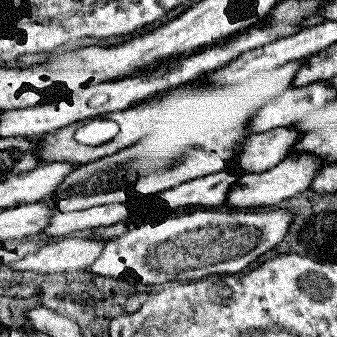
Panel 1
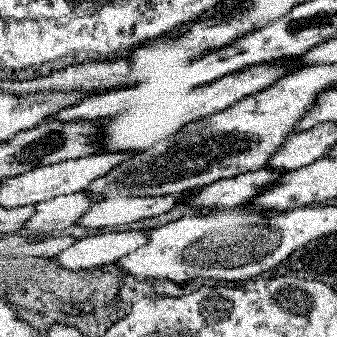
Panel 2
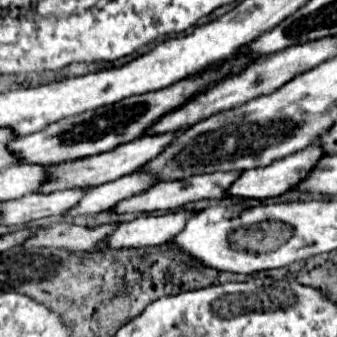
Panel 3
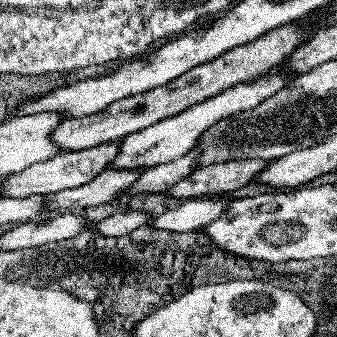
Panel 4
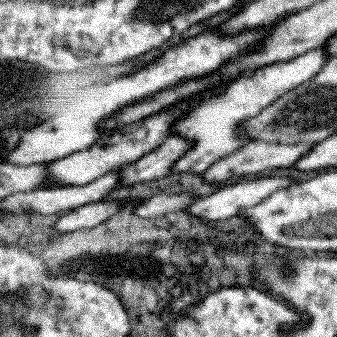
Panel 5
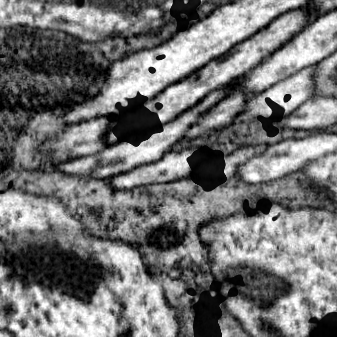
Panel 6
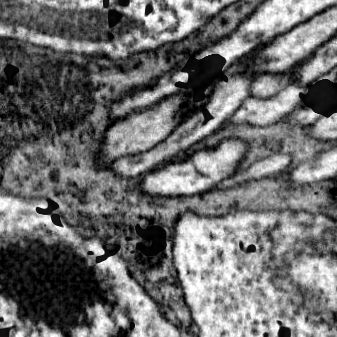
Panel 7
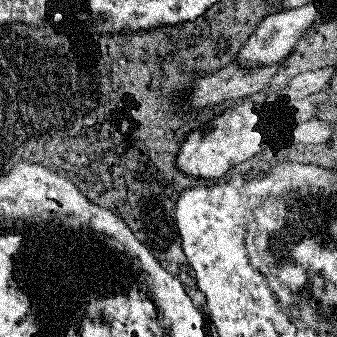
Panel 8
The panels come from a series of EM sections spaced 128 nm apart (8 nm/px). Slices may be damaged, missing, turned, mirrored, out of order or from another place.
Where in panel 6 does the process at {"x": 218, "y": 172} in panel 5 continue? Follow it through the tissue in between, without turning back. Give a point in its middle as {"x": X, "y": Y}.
{"x": 318, "y": 115}

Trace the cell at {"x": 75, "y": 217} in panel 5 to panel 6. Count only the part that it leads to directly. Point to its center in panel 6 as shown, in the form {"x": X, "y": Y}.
{"x": 175, "y": 165}

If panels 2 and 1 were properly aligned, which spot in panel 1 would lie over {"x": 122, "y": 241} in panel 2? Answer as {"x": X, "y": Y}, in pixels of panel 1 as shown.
{"x": 129, "y": 233}

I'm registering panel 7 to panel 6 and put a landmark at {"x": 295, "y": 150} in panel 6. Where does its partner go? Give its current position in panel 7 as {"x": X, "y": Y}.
{"x": 281, "y": 177}

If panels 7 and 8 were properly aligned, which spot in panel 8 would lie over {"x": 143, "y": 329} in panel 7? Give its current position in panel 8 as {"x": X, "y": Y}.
{"x": 159, "y": 320}

